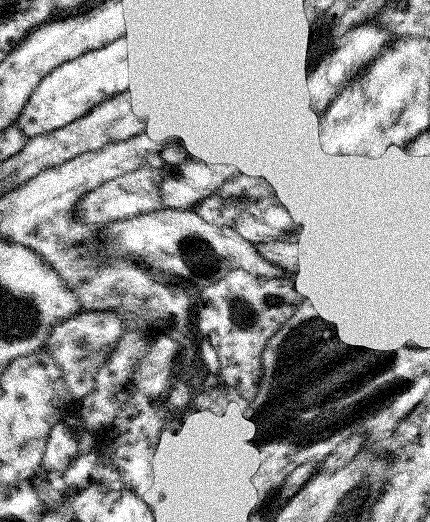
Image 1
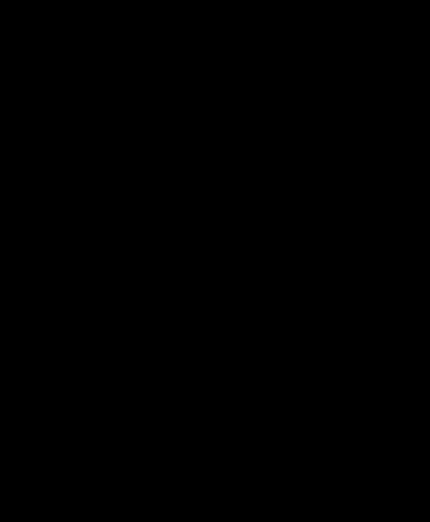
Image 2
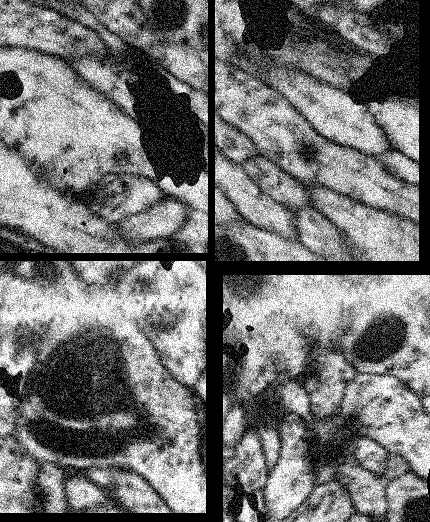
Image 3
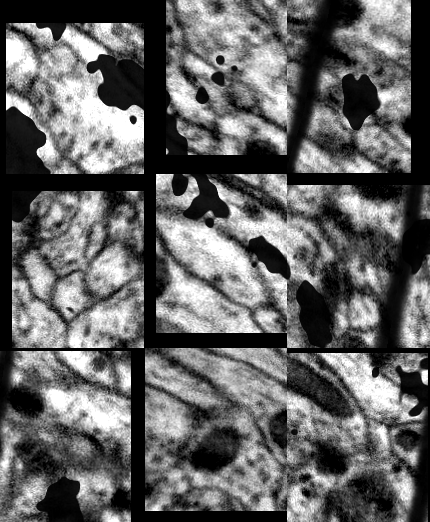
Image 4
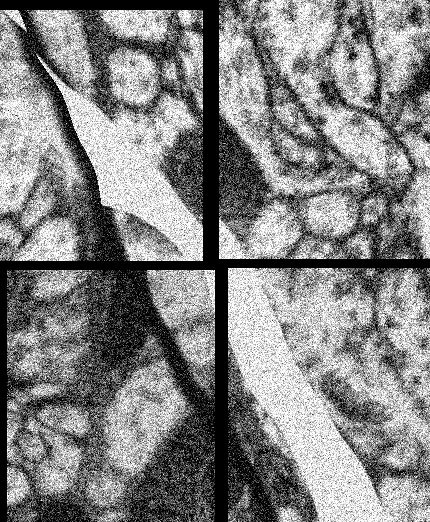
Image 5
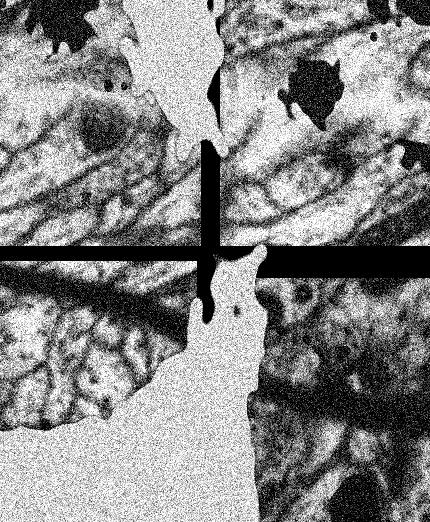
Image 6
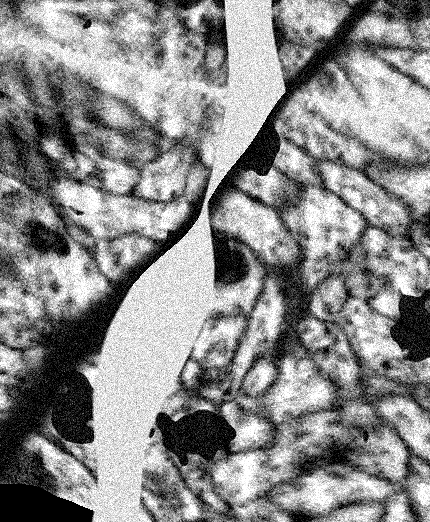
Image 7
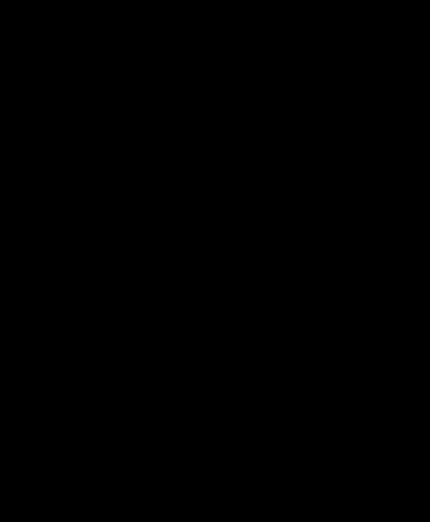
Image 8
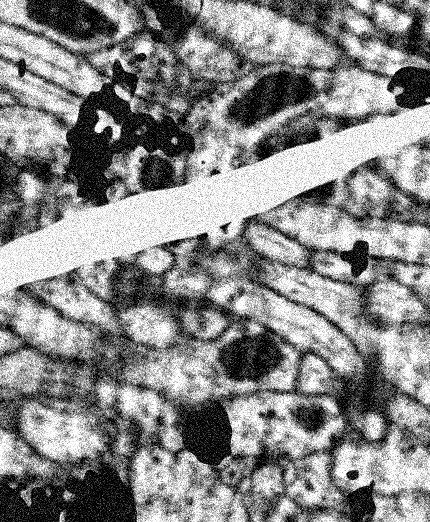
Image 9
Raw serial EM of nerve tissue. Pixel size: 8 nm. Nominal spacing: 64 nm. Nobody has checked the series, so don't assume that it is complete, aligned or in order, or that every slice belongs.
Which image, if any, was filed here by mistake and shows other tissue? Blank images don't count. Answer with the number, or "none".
5

